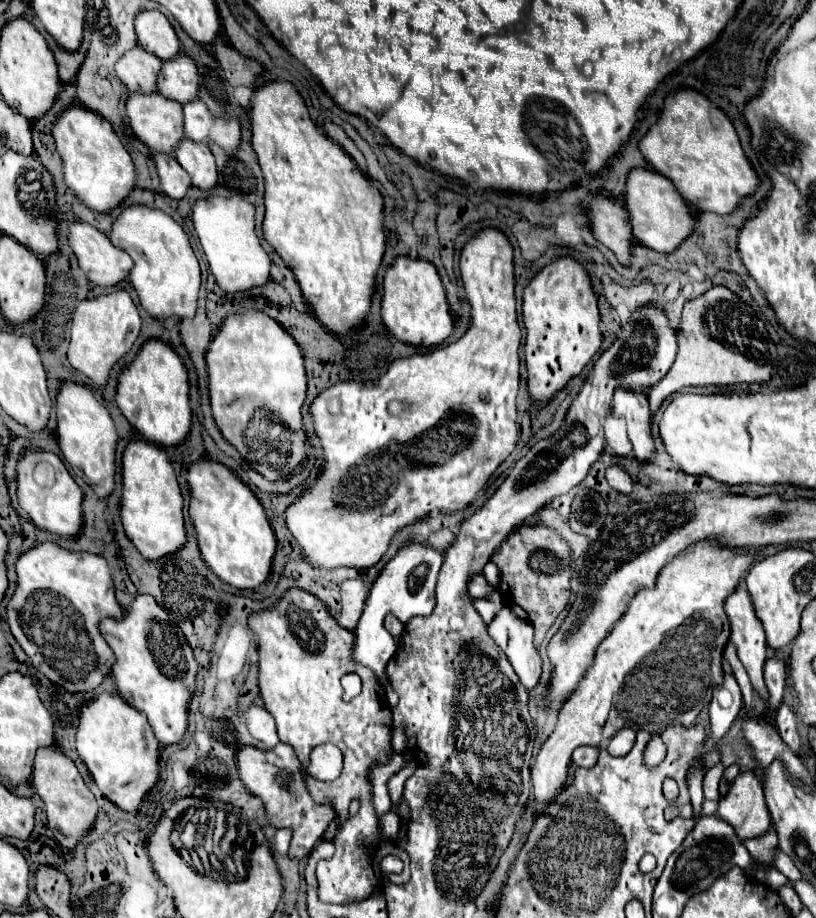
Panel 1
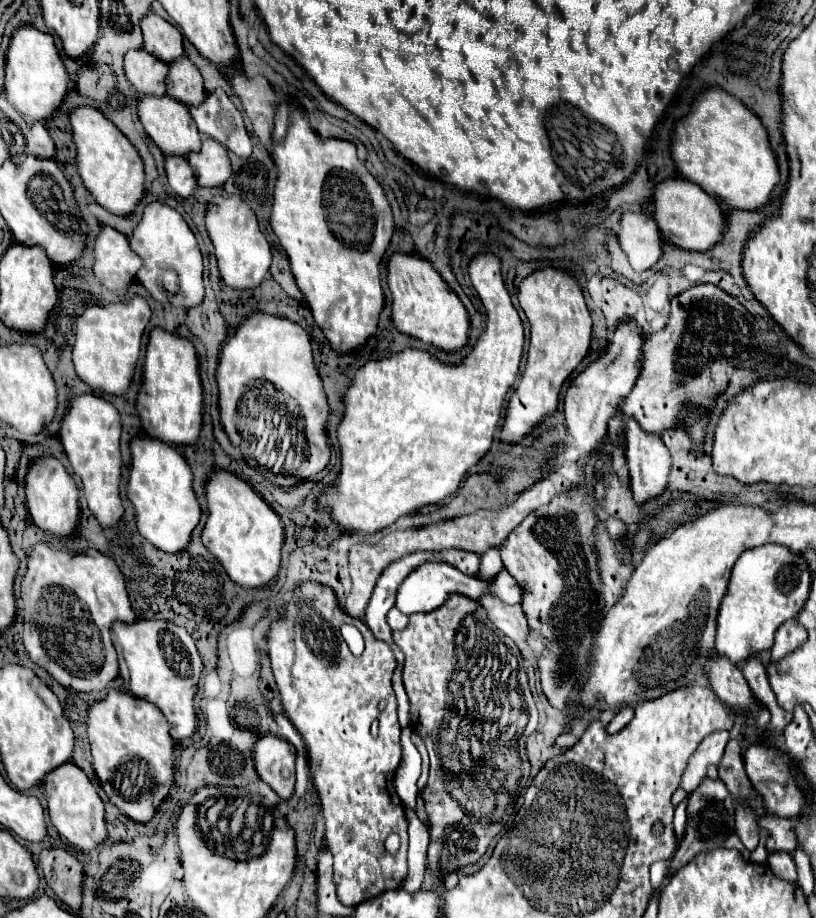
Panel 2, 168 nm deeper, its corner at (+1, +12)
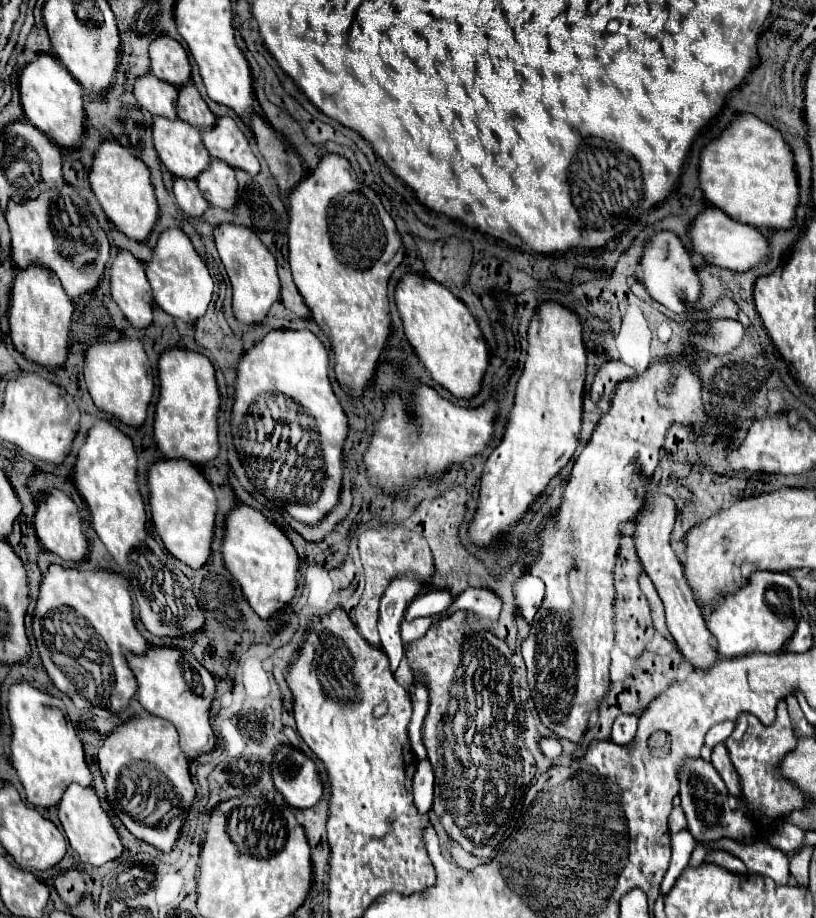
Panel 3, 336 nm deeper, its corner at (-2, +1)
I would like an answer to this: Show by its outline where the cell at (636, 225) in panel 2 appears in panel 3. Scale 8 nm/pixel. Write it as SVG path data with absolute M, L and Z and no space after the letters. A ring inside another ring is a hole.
M663 231L649 241L645 255L641 259L641 271L645 273L641 275L641 281L649 291L649 295L667 309L671 309L673 313L683 313L687 309L693 309L695 303L701 299L701 283L699 277L695 275L697 271L695 263L691 261L687 247L677 233Z

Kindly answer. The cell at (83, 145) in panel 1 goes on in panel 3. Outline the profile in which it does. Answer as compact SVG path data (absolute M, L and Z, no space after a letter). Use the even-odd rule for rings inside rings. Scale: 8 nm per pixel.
M103 141L93 159L93 167L89 171L89 183L105 215L121 233L139 243L149 237L149 233L155 227L159 207L149 181L147 165L139 163L139 159L127 153L125 147L119 145L117 141Z

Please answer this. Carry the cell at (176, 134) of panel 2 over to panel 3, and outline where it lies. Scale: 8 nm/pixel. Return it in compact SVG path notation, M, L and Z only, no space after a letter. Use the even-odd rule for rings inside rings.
M155 117L153 123L153 139L155 139L155 149L161 159L161 163L167 167L167 171L173 177L183 177L183 179L197 179L205 167L209 165L211 157L207 155L207 149L203 147L201 141L201 131L195 129L189 123L183 123L181 119L165 119L165 117Z

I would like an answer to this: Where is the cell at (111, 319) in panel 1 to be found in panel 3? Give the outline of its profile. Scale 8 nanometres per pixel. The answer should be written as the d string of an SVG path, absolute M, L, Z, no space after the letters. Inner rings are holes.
M133 339L115 343L95 343L85 357L85 383L97 409L113 415L117 421L129 427L141 427L145 423L155 383L141 341Z

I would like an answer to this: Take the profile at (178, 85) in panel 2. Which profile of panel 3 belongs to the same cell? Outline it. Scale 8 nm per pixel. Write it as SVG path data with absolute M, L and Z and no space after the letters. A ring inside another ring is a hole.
M185 83L179 87L179 103L177 103L177 115L185 123L193 123L193 127L207 129L215 125L215 115L209 111L207 103L199 95L193 83Z

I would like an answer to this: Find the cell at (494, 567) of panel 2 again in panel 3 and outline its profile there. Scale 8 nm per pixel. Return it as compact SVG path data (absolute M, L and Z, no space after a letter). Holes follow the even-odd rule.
M467 589L461 593L455 603L445 611L445 615L451 615L455 611L473 611L487 619L497 619L501 613L501 601L493 591L487 589Z

